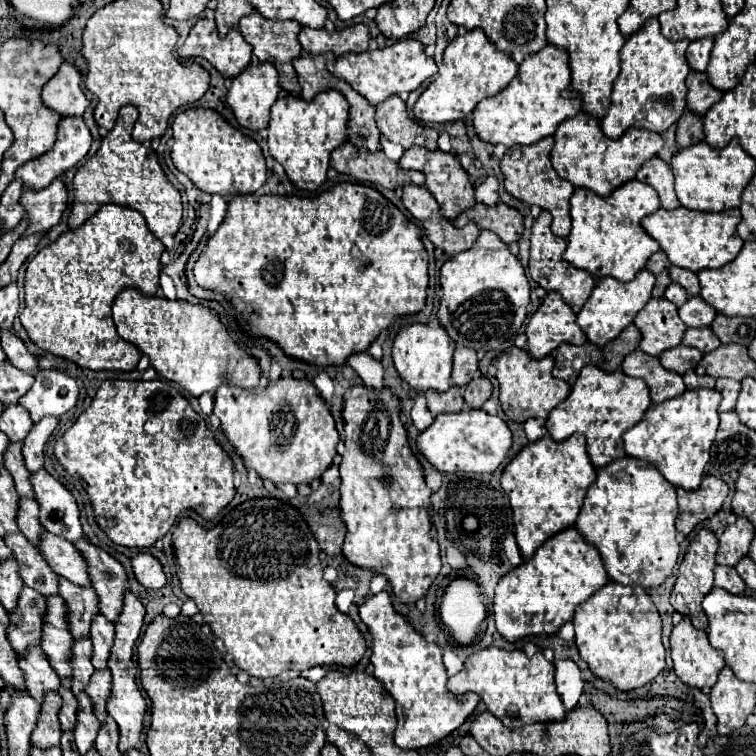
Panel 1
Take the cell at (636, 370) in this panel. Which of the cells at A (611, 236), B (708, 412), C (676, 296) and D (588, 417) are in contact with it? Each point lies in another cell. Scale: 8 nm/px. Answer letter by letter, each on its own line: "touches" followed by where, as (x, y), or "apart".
A: apart
B: touches (669, 399)
C: apart
D: touches (640, 380)

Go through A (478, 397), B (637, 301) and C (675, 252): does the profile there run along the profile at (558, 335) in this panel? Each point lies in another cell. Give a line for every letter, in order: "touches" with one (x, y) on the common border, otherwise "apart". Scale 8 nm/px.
A: apart
B: touches (579, 325)
C: apart

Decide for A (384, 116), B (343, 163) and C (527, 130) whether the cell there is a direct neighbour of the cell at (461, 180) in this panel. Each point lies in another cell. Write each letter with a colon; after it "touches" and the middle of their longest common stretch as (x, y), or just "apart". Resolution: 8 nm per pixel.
A: touches (421, 146)
B: touches (413, 169)
C: apart

